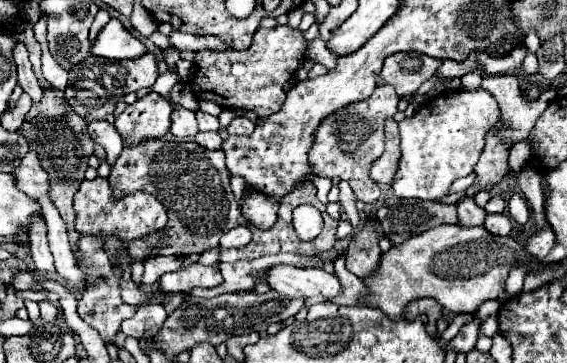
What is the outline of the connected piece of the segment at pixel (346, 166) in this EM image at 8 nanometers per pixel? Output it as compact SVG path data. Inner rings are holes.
M367 99L359 103L349 103L347 107L325 117L313 139L309 151L309 165L313 175L319 177L337 177L351 185L353 193L363 203L375 203L381 195L379 185L369 177L369 169L375 159L385 151L385 121L397 113L397 103L369 103Z

